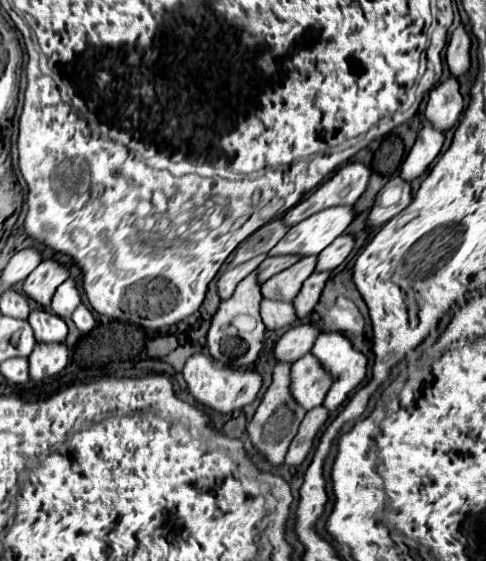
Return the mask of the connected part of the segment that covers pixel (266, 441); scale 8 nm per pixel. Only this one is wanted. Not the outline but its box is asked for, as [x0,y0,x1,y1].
[246,363,306,467]

